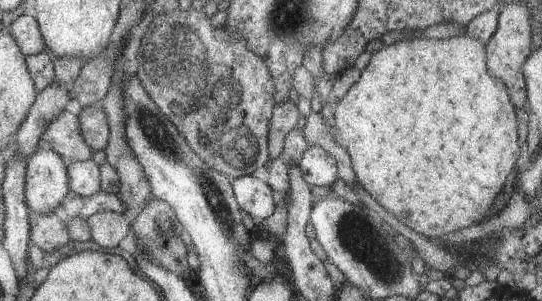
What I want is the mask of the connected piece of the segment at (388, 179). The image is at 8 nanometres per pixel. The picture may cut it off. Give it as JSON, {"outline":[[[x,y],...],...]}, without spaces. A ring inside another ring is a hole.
{"outline":[[[415,35],[405,40],[398,40],[394,44],[385,45],[382,50],[373,52],[372,59],[362,70],[360,80],[339,102],[334,119],[336,126],[332,129],[333,138],[348,152],[356,180],[362,188],[402,224],[433,241],[437,241],[440,236],[480,224],[489,216],[497,197],[503,192],[506,182],[510,180],[522,150],[518,145],[516,108],[512,105],[506,84],[500,78],[494,78],[488,73],[485,44],[465,35],[452,36],[446,40],[431,40]]]}

